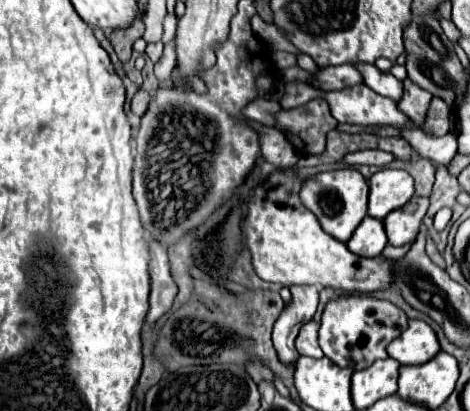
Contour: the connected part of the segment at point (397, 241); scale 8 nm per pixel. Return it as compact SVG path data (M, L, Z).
M414 195L412 201L408 201L408 205L404 205L404 209L390 213L384 219L388 243L394 247L414 243L420 233L420 225L422 225L426 211L428 211L428 199Z

